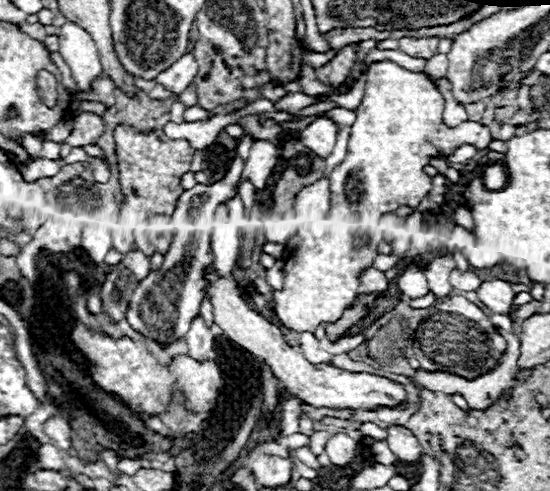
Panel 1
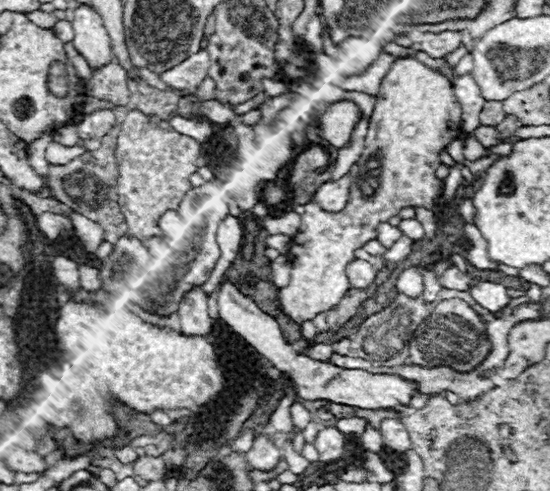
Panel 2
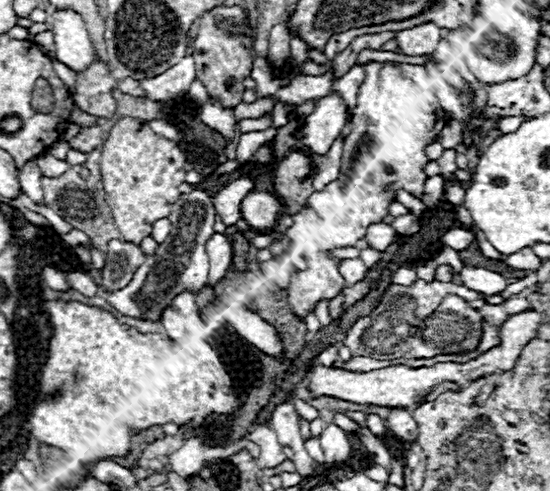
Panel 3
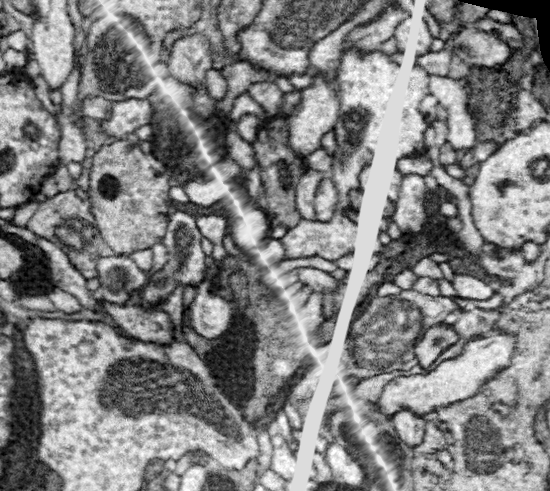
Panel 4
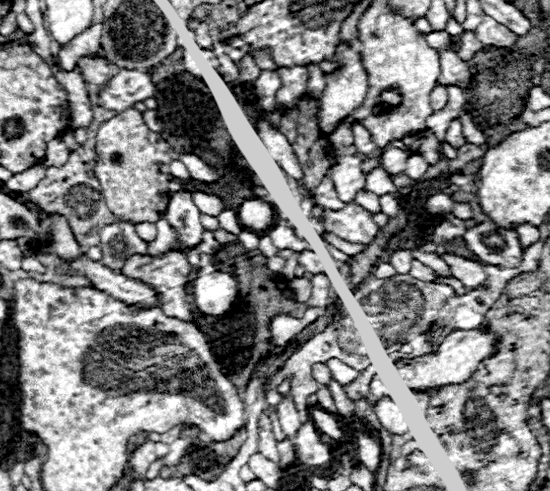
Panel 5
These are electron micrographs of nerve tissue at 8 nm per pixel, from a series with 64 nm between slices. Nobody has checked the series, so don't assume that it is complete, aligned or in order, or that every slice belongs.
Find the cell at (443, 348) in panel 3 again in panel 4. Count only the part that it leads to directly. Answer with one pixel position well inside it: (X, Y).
(440, 338)

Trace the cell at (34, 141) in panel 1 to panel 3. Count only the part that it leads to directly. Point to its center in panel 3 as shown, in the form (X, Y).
(30, 175)

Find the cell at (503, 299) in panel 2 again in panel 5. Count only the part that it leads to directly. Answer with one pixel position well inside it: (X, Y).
(472, 275)

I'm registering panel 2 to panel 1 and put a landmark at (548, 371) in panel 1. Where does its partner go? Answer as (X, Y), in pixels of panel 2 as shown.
(544, 377)

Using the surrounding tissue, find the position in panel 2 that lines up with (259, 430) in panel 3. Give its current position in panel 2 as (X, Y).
(252, 426)

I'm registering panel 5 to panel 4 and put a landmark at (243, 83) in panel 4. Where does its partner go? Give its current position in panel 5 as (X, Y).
(272, 63)

